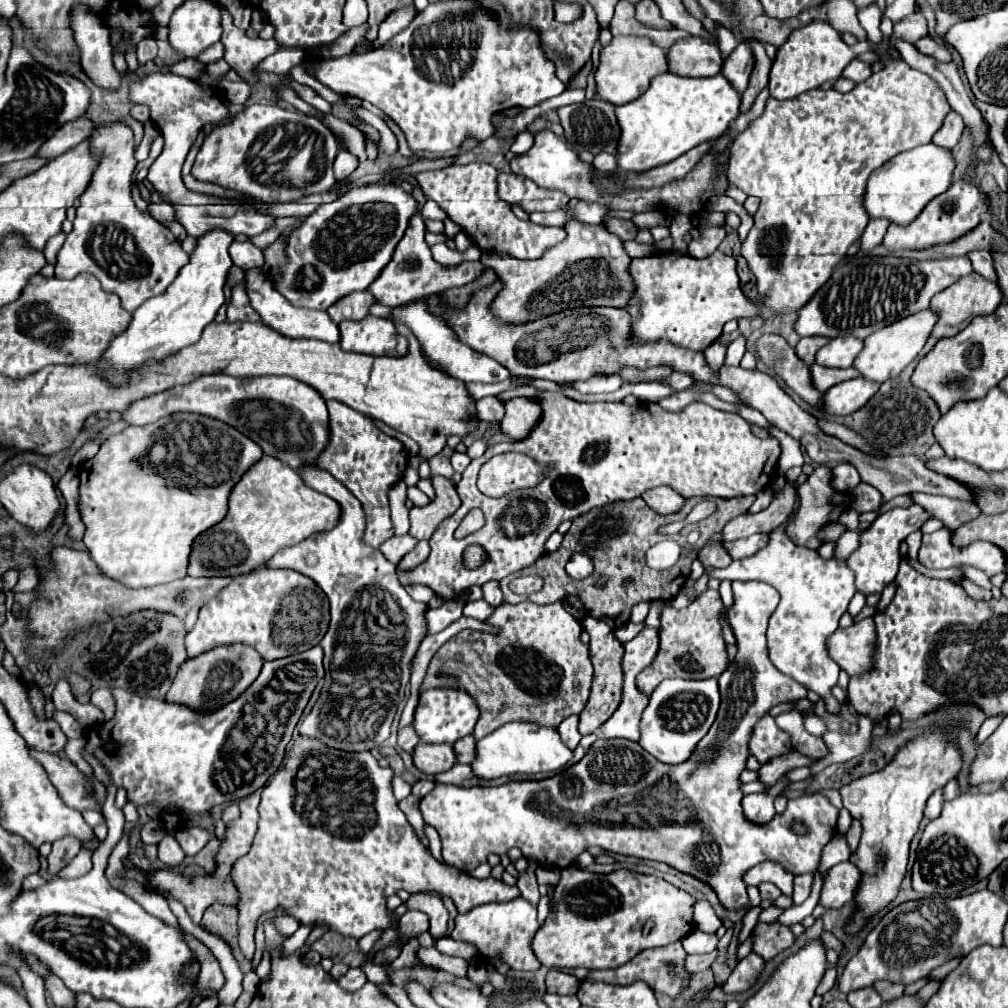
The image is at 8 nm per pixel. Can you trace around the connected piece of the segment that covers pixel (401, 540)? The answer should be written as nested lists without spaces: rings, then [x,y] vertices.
[[[403,535],[403,537],[391,537],[389,541],[385,541],[379,549],[381,549],[381,553],[391,561],[391,563],[399,563],[413,547],[417,545],[417,539],[415,537],[411,537],[411,535]]]

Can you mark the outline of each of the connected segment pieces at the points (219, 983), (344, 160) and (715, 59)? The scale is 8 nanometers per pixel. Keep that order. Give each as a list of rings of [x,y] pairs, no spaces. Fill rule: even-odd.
[[[182,929],[181,933],[183,933],[183,937],[189,947],[191,947],[199,957],[201,970],[197,979],[197,991],[210,988],[218,992],[225,982],[225,977],[221,971],[218,960],[212,952],[194,936],[184,932]]]
[[[339,147],[337,159],[335,159],[335,177],[337,177],[337,179],[343,179],[343,177],[351,175],[351,173],[357,169],[357,165],[359,165],[357,157],[355,157],[353,153],[345,151],[343,147]]]
[[[687,37],[677,41],[669,53],[669,71],[687,77],[709,77],[717,75],[723,65],[723,57],[717,45],[703,37]]]

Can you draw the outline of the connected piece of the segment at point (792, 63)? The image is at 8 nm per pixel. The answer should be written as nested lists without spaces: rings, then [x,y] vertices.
[[[811,21],[809,25],[795,29],[789,39],[777,49],[775,61],[771,65],[771,73],[769,73],[769,91],[771,97],[775,99],[793,99],[799,93],[811,91],[821,87],[825,81],[835,81],[839,79],[841,71],[845,69],[845,65],[855,59],[857,55],[873,50],[871,43],[862,41],[862,47],[853,47],[853,45],[845,45],[845,41],[841,39],[841,33],[835,31],[831,25],[827,25],[825,21]]]

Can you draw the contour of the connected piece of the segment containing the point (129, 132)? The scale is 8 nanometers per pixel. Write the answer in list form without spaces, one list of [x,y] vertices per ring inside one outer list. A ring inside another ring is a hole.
[[[125,123],[97,125],[93,135],[89,137],[89,151],[93,155],[99,155],[99,163],[91,175],[91,181],[89,181],[85,193],[79,197],[81,203],[77,207],[73,231],[67,235],[63,247],[57,253],[55,275],[59,279],[69,279],[69,277],[77,277],[79,273],[91,273],[101,281],[105,291],[111,291],[121,297],[121,305],[127,311],[135,311],[143,301],[163,293],[173,283],[173,279],[177,277],[181,267],[189,263],[189,255],[181,249],[179,241],[173,237],[173,233],[165,225],[161,225],[149,213],[143,213],[135,207],[135,201],[131,197],[133,169],[137,165],[137,161],[133,157],[133,151],[135,151],[133,129]]]

